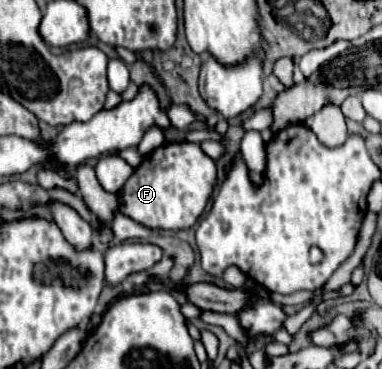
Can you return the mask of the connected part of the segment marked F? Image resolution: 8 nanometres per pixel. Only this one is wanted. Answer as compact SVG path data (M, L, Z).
M164 144L144 158L144 162L134 170L134 174L120 190L118 198L122 204L122 212L142 226L186 230L204 212L206 202L216 186L216 180L216 162L206 156L198 144Z

